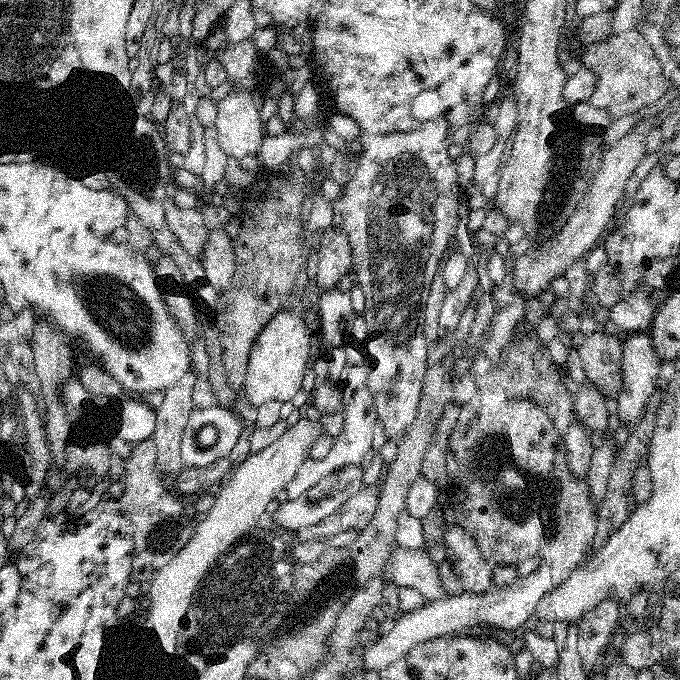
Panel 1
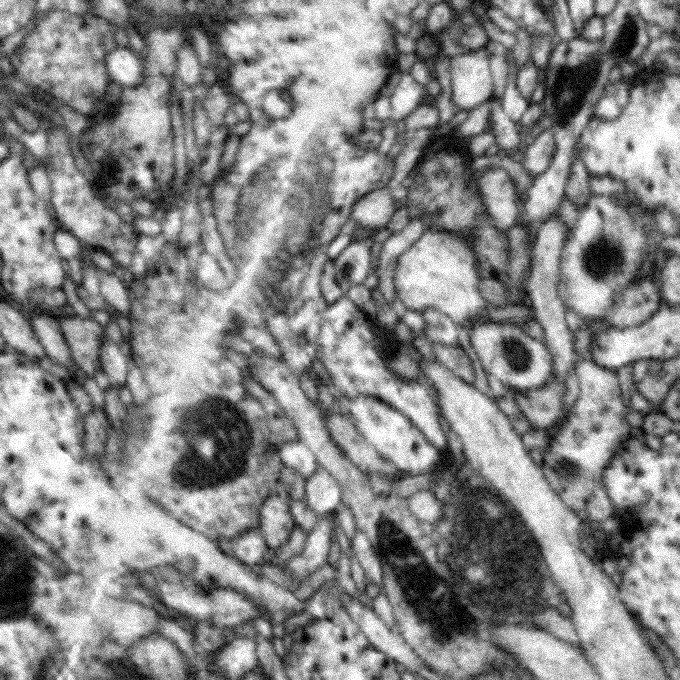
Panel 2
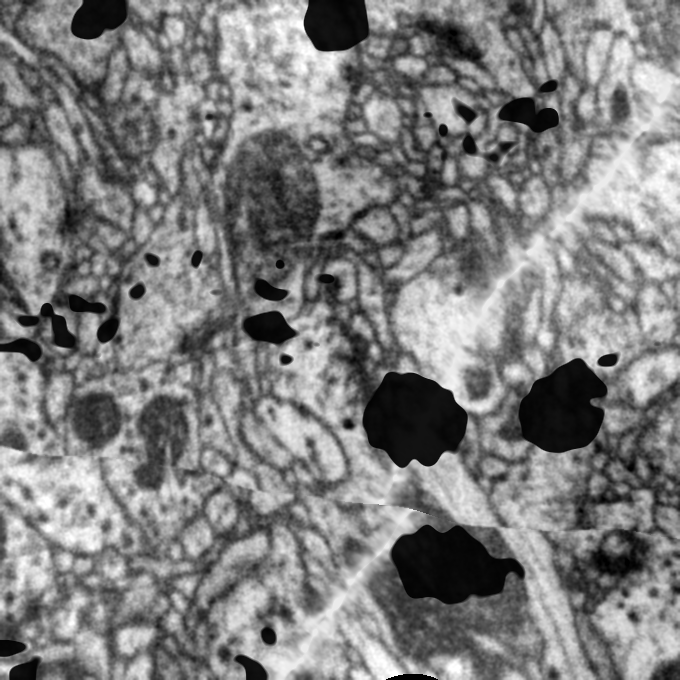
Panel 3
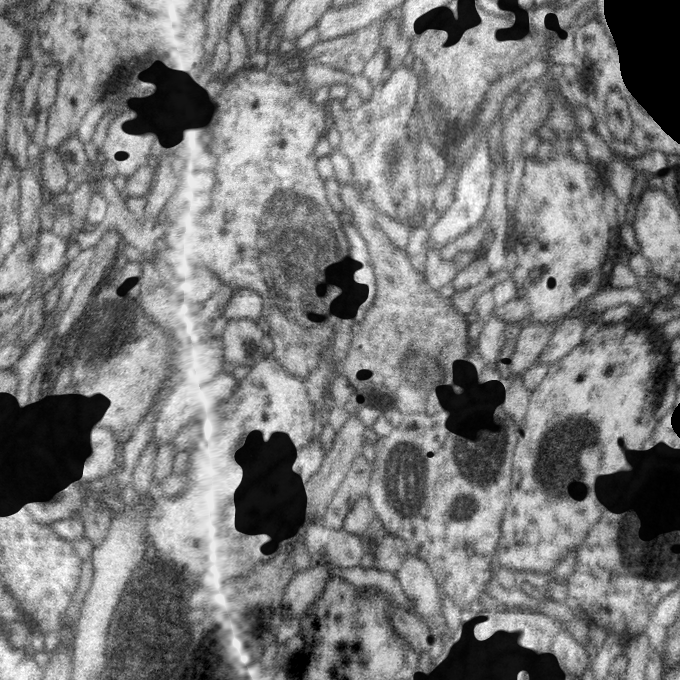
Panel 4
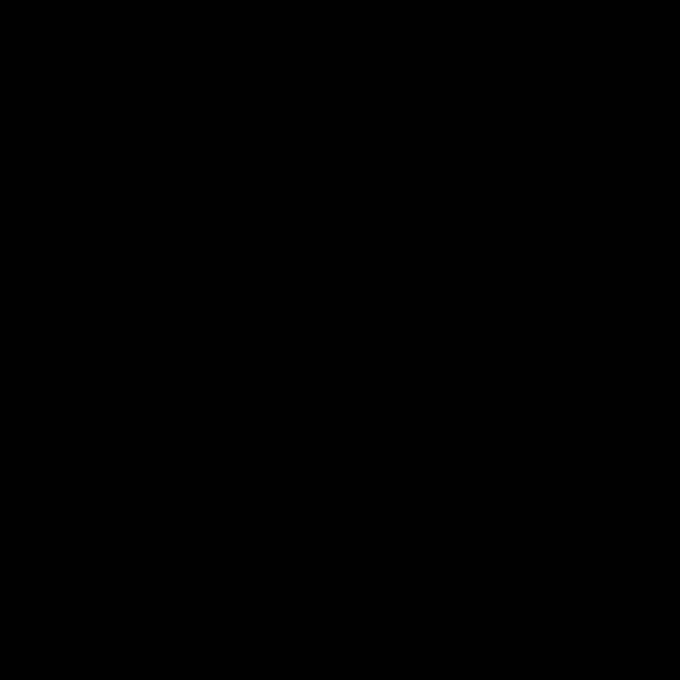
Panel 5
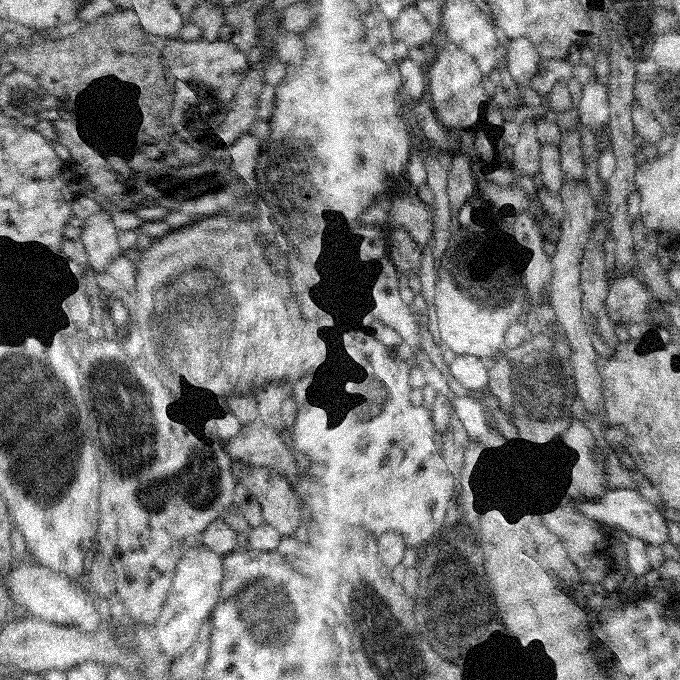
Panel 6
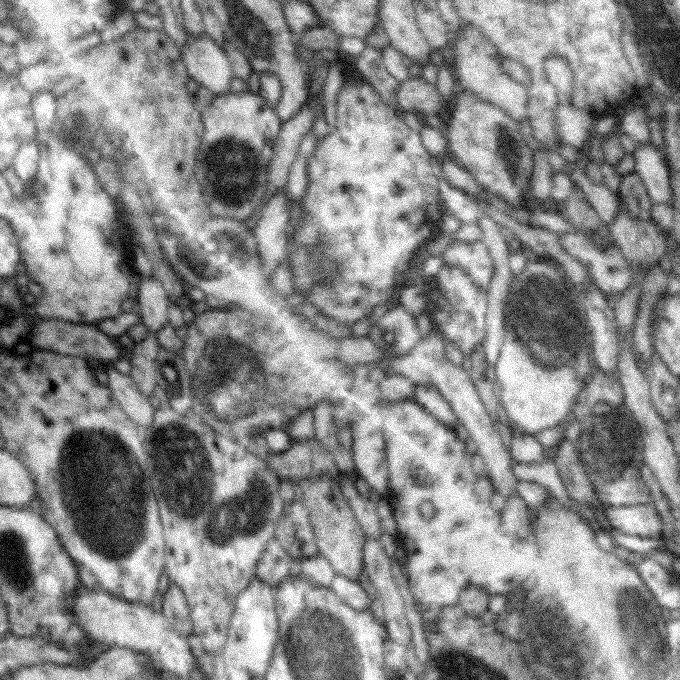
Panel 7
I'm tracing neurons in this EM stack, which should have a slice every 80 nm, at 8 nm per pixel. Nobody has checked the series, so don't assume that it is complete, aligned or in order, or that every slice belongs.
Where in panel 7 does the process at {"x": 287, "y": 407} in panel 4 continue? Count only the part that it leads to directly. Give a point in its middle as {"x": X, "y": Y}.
{"x": 468, "y": 544}

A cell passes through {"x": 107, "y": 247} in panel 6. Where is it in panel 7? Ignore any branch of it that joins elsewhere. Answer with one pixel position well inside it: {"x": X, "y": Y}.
{"x": 152, "y": 299}

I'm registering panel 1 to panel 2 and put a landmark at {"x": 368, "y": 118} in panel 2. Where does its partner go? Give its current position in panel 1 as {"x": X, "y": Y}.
{"x": 343, "y": 139}

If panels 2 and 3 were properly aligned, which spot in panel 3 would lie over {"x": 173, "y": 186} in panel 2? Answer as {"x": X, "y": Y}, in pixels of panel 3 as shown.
{"x": 174, "y": 162}

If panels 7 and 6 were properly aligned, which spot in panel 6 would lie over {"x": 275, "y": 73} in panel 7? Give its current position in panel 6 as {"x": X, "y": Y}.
{"x": 245, "y": 16}

